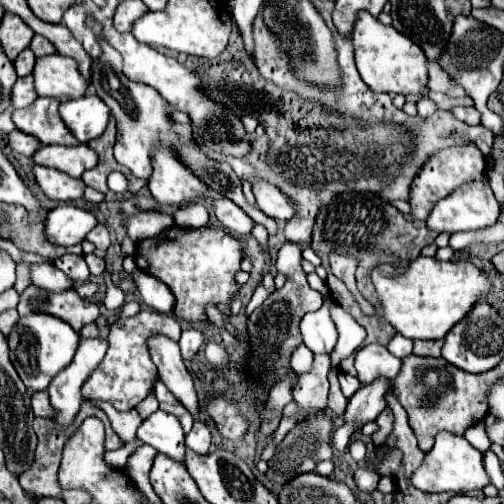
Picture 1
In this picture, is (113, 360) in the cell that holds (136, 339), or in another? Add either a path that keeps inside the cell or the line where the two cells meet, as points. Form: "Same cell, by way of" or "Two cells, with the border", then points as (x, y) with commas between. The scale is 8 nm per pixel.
Same cell, by way of (124, 348)

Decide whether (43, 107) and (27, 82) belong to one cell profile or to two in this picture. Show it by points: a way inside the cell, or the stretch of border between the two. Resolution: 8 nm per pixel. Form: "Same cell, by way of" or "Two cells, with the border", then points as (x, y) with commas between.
Two cells, with the border (14, 109), (27, 108), (28, 106), (30, 106), (30, 104), (33, 104), (39, 97)

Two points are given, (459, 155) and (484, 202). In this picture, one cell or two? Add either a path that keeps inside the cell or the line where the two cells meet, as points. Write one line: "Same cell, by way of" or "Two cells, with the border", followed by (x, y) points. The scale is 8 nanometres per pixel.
Two cells, with the border (425, 222), (434, 206), (440, 200), (443, 200), (454, 190), (460, 188), (460, 186), (482, 180), (486, 175)

